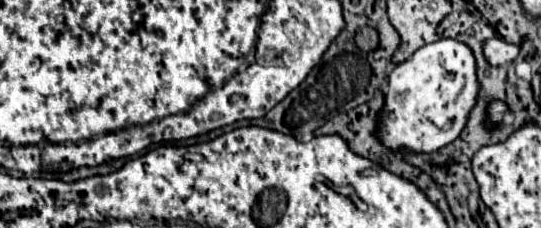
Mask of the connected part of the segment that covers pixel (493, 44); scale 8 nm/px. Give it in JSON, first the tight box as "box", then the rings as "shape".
{"box":[484,39,520,67],"shape":[[[490,39],[484,43],[484,55],[486,55],[488,63],[494,67],[514,61],[518,57],[518,53],[520,53],[520,45],[510,45],[502,39]]]}

